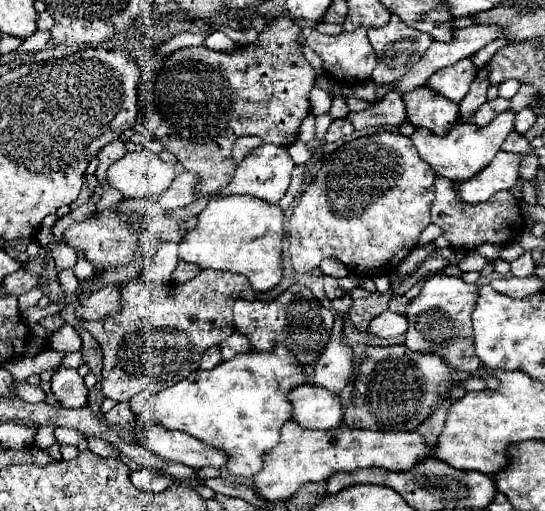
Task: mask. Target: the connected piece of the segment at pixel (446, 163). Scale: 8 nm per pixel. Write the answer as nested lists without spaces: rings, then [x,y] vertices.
[[[512,110],[502,112],[486,128],[478,128],[476,124],[456,124],[456,128],[452,128],[452,132],[448,136],[444,136],[444,140],[440,140],[440,136],[432,136],[430,132],[422,132],[422,128],[418,128],[412,134],[412,142],[418,150],[418,154],[436,170],[438,176],[464,182],[470,176],[484,170],[494,160],[502,142],[514,130],[514,116],[516,114]]]

